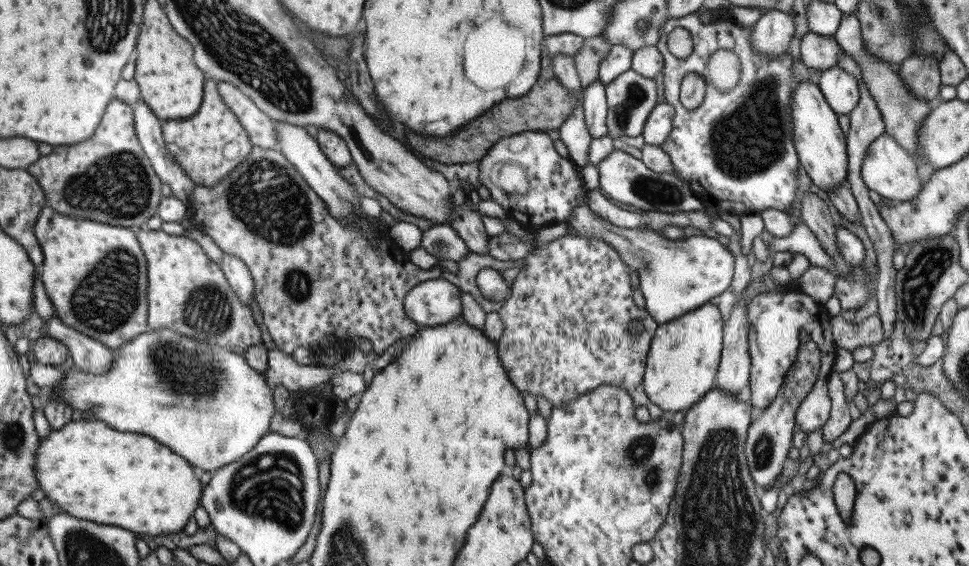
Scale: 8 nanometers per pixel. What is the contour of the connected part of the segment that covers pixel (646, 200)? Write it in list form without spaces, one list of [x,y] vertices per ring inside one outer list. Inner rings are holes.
[[[613,150],[603,160],[595,164],[599,172],[599,187],[612,200],[623,204],[631,204],[641,210],[653,210],[675,214],[675,212],[698,211],[704,207],[686,183],[672,174],[657,174],[641,162],[641,159],[632,157],[620,150]]]

